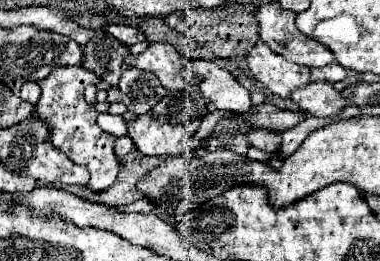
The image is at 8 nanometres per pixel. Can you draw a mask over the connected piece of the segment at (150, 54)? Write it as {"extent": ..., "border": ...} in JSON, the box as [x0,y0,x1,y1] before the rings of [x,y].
{"extent":[124,44,188,90],"border":[[[150,44],[142,54],[130,54],[124,62],[132,68],[152,72],[166,90],[182,90],[188,86],[180,74],[184,68],[184,58],[170,44]]]}

